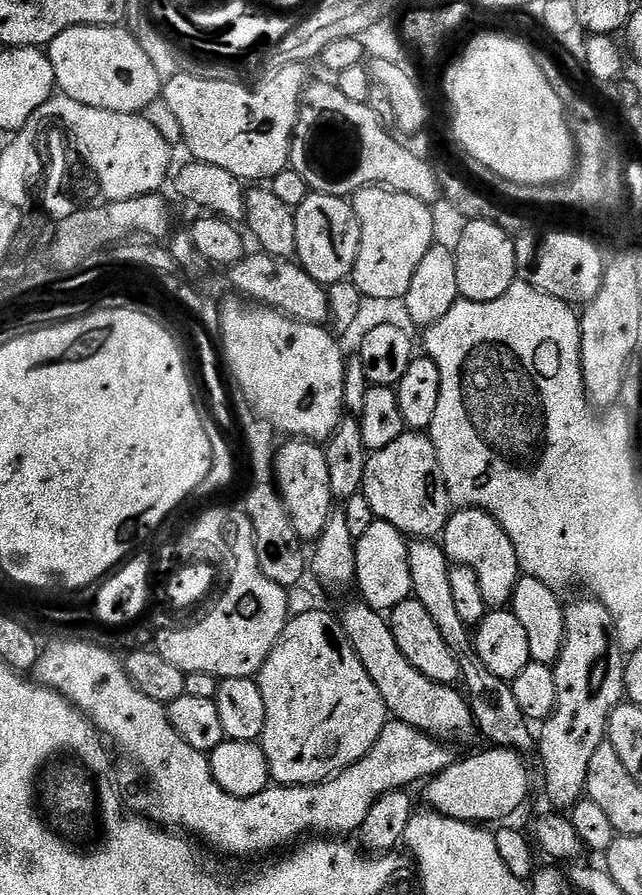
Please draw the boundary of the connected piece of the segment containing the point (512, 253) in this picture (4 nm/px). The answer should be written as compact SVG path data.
M469 220L463 225L460 241L454 244L456 265L458 266L458 290L463 299L470 302L494 302L494 298L502 298L512 284L517 283L516 276L516 244L513 237L506 230L494 226L494 222L485 220Z

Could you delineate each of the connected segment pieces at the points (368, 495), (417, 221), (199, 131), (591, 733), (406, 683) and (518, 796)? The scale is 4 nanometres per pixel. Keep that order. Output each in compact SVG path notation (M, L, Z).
M406 430L401 436L394 438L390 446L369 455L362 494L366 502L370 502L370 510L377 520L390 522L390 526L394 526L406 538L439 537L454 508L451 498L448 497L446 478L442 474L442 466L438 462L432 438L420 430Z
M369 186L350 200L360 223L360 249L351 280L362 295L370 298L402 299L414 282L414 270L426 258L436 236L433 209L410 194L391 191L383 186Z
M286 64L279 69L281 72L277 76L269 78L265 84L260 84L257 88L247 88L244 84L235 84L232 80L211 80L208 76L195 76L192 72L180 72L177 76L172 76L163 81L162 84L162 104L172 111L172 116L176 119L176 124L180 127L180 132L184 135L184 144L192 151L192 160L200 160L210 166L222 166L222 170L230 170L237 178L245 182L268 182L273 176L277 176L282 169L289 167L292 155L292 133L296 131L296 119L300 113L300 97L304 95L306 79L304 80L305 65Z
M595 598L572 600L564 604L566 634L560 657L556 659L552 673L556 687L556 705L547 720L538 728L538 752L544 767L544 792L553 809L571 810L586 792L586 770L590 770L590 758L598 746L606 743L608 719L612 711L625 699L625 653L616 642L616 627L610 618L610 610Z
M361 600L345 606L339 617L346 638L354 646L354 654L366 666L366 674L370 674L370 682L378 686L378 694L382 694L382 702L388 707L395 719L414 726L441 742L464 740L474 732L472 708L467 702L465 693L459 687L450 684L439 684L426 678L398 650L398 642L394 642L392 625L383 613L374 611Z
M485 747L485 752L476 752L473 756L457 758L446 771L438 773L427 781L424 796L428 799L427 807L446 818L465 820L467 824L492 826L495 820L504 820L512 816L528 800L532 792L532 772L523 755L513 748Z

